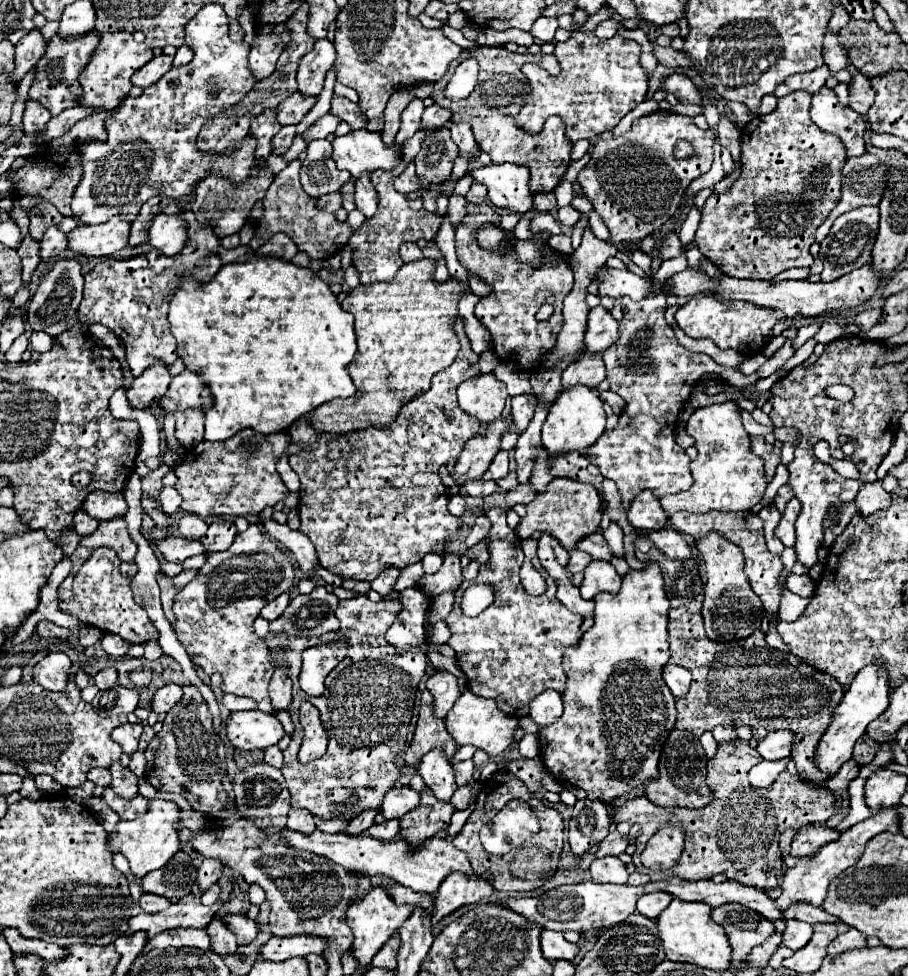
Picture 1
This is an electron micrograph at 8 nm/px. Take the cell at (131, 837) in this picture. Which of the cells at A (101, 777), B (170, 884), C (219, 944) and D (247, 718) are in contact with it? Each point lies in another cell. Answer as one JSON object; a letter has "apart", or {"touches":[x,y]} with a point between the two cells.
{"A":"apart","B":{"touches":[161,866]},"C":"apart","D":"apart"}

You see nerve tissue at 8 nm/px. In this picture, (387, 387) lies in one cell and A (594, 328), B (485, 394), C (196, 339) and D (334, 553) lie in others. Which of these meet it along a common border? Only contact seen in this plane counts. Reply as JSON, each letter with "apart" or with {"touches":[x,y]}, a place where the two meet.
{"A":"apart","B":"apart","C":{"touches":[347,364]},"D":{"touches":[403,404]}}

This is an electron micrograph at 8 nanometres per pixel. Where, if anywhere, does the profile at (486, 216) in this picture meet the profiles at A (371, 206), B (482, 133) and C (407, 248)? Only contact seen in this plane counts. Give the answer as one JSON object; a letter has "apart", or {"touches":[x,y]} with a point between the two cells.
{"A":"apart","B":"apart","C":"apart"}

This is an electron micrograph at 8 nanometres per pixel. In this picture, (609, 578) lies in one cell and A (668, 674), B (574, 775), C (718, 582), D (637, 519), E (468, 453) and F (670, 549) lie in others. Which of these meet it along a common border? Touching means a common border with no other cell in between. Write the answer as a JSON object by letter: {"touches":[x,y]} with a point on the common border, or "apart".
{"A":"apart","B":{"touches":[608,591]},"C":"apart","D":"apart","E":"apart","F":"apart"}

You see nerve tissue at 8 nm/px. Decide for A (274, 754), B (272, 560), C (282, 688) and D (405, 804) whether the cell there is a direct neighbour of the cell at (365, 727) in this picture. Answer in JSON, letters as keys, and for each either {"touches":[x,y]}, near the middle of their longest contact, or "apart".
{"A":{"touches":[282,760]},"B":{"touches":[267,645]},"C":{"touches":[292,687]},"D":{"touches":[384,795]}}

